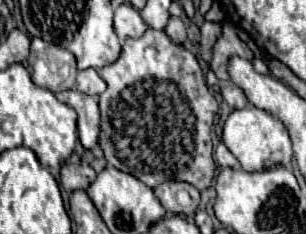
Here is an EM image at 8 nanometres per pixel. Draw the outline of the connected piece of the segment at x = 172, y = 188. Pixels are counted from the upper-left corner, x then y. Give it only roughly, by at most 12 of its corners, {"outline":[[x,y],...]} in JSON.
{"outline":[[162,182],[154,188],[172,214],[190,216],[200,192],[186,182]]}

